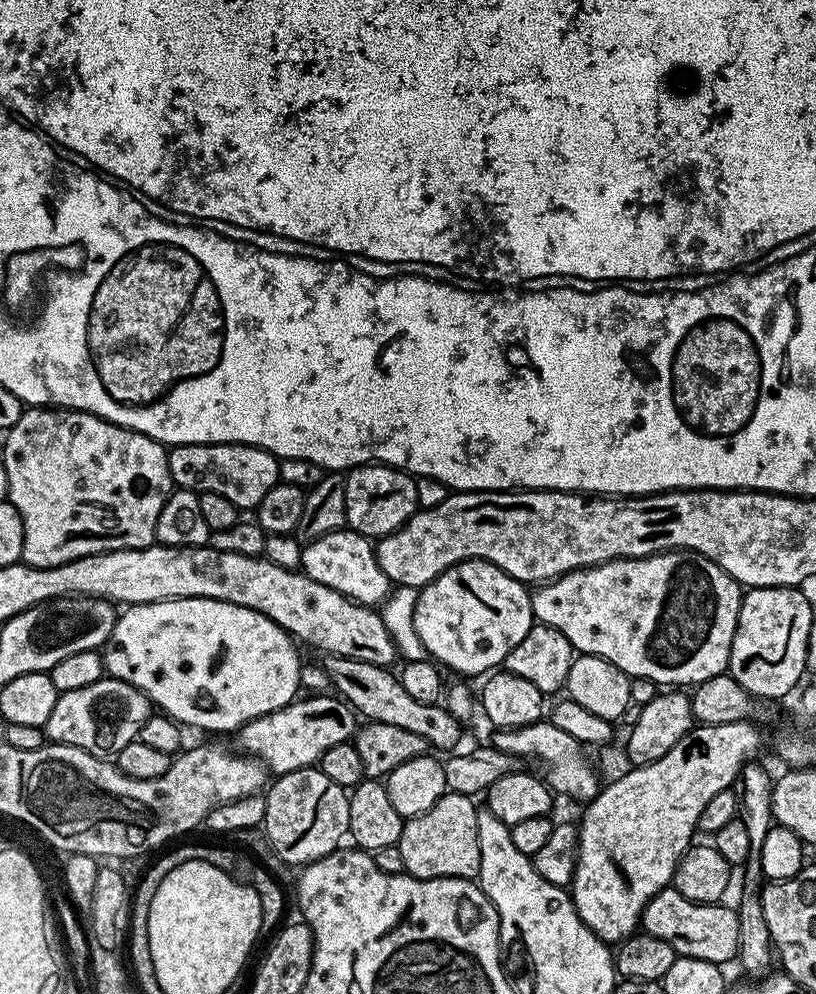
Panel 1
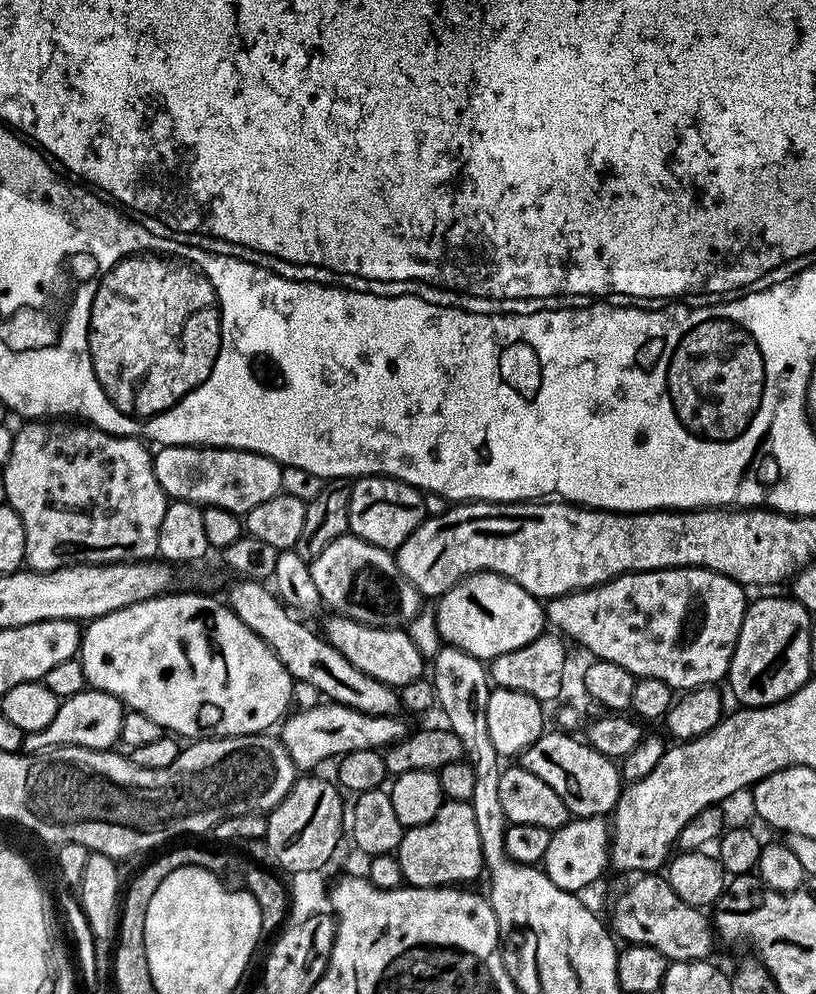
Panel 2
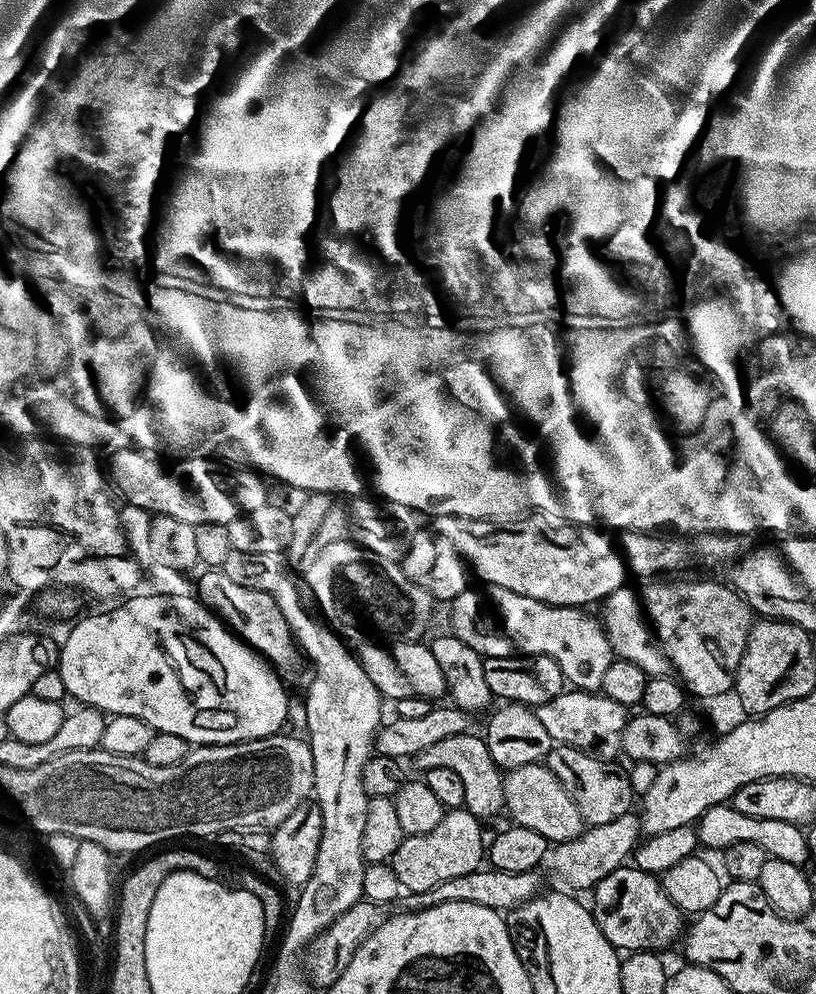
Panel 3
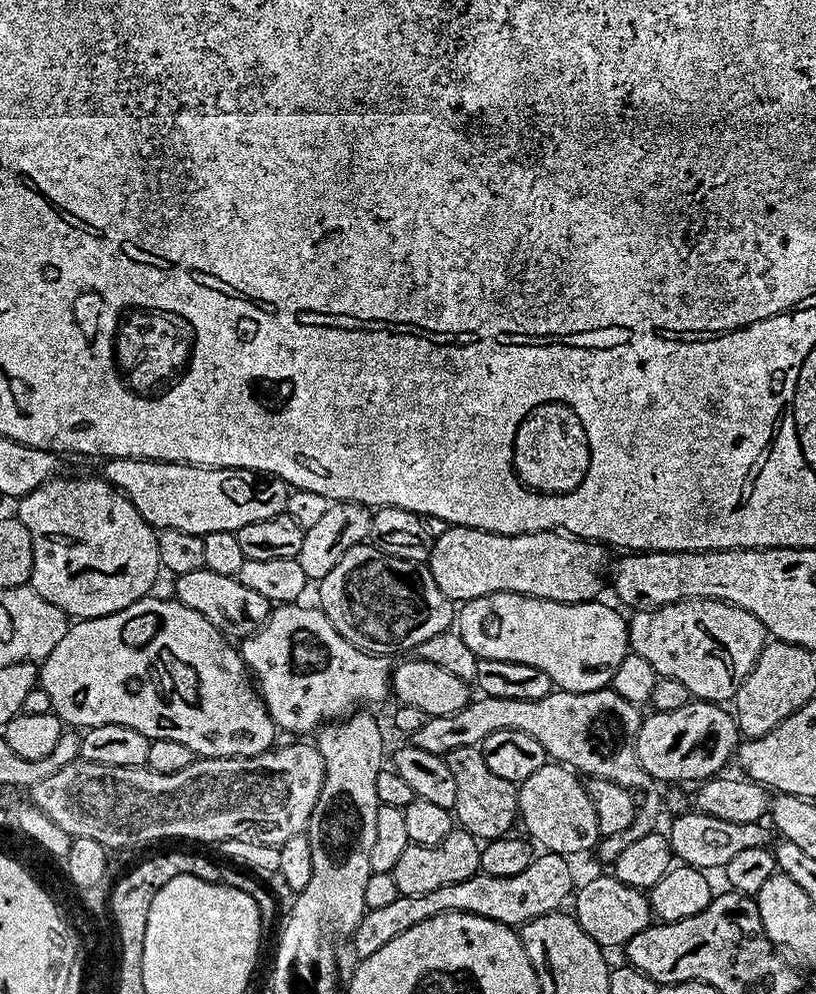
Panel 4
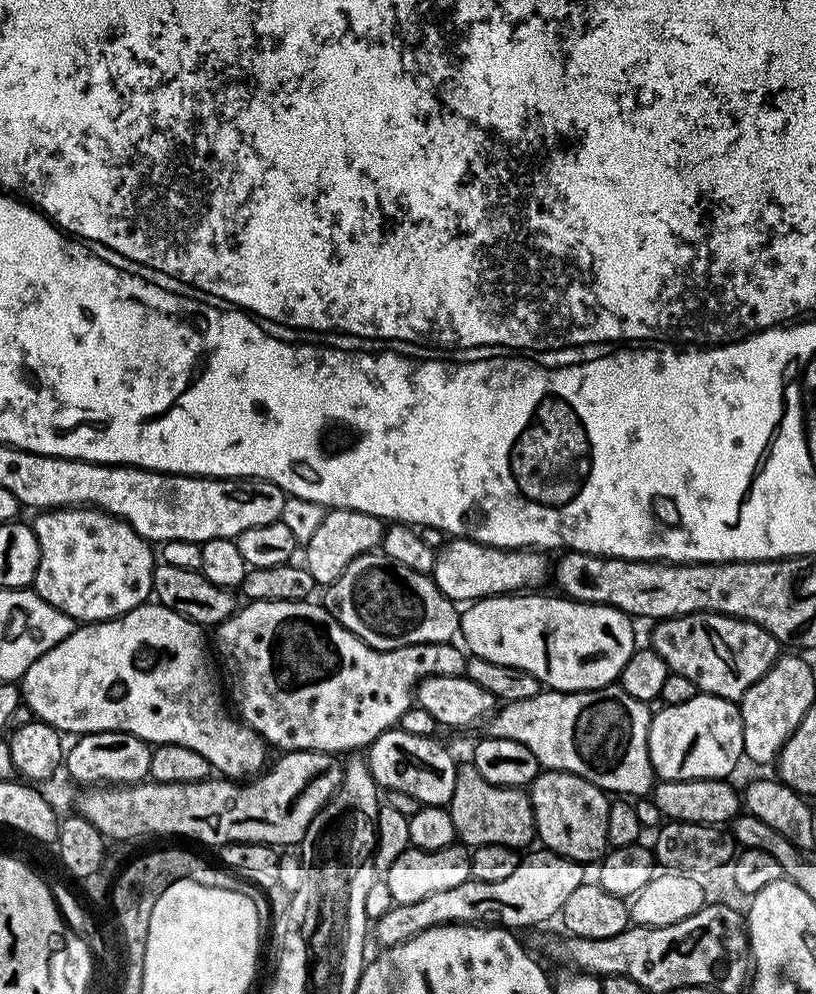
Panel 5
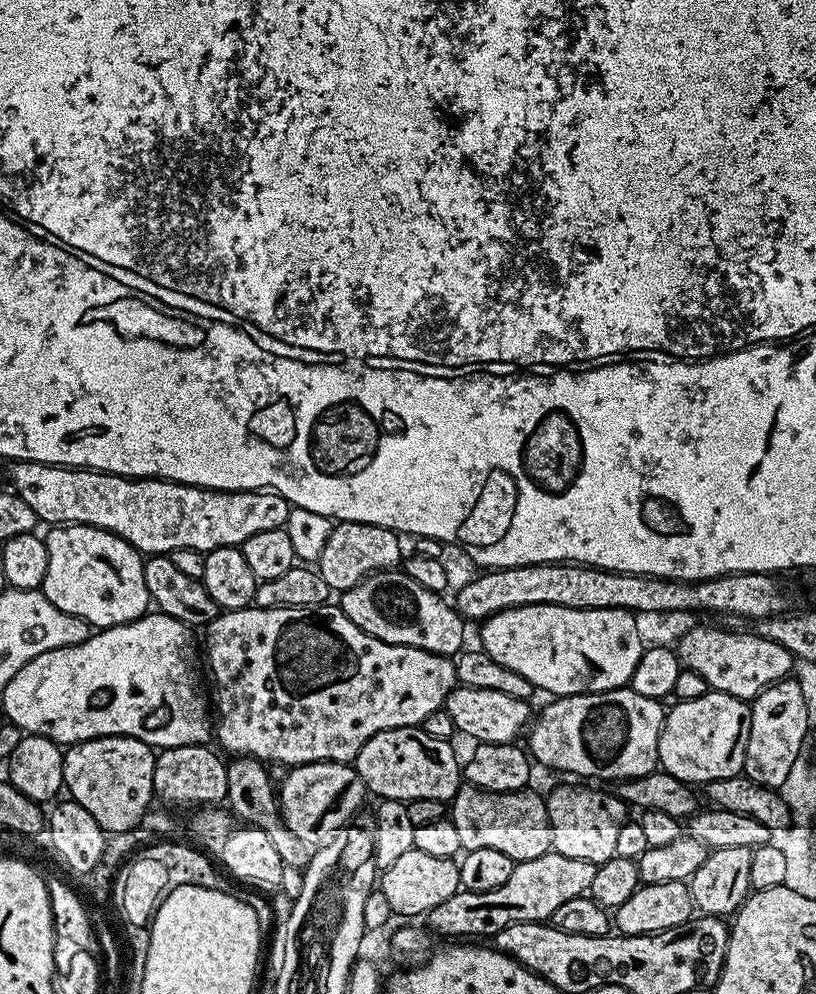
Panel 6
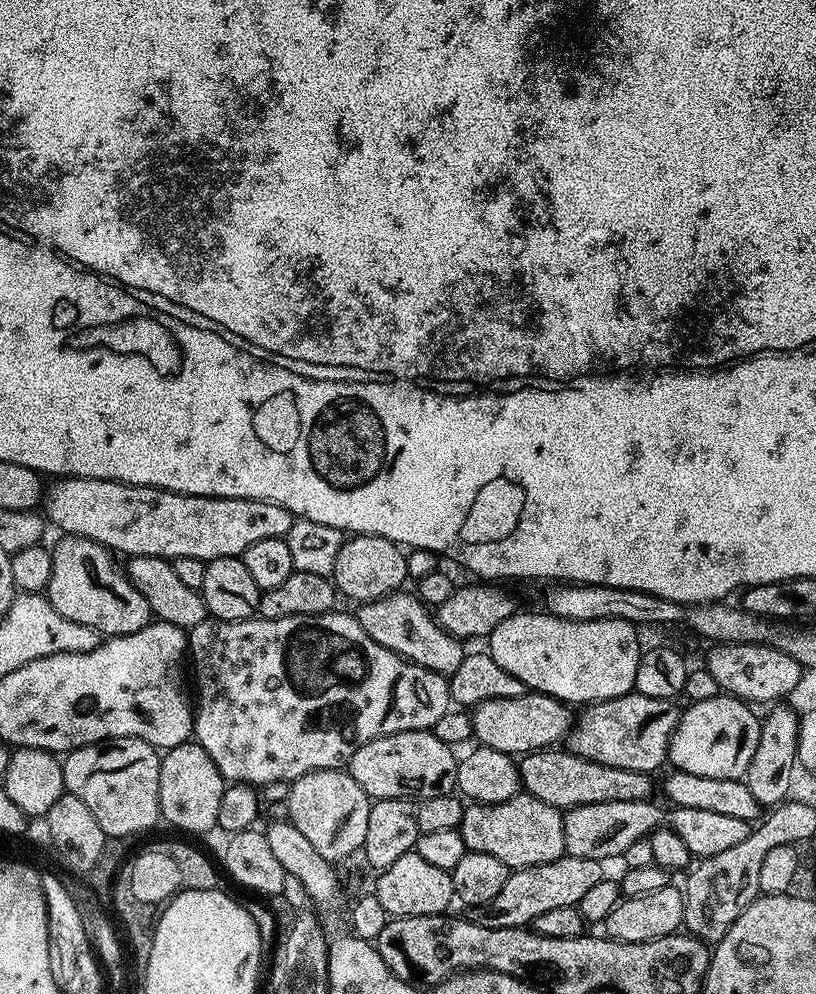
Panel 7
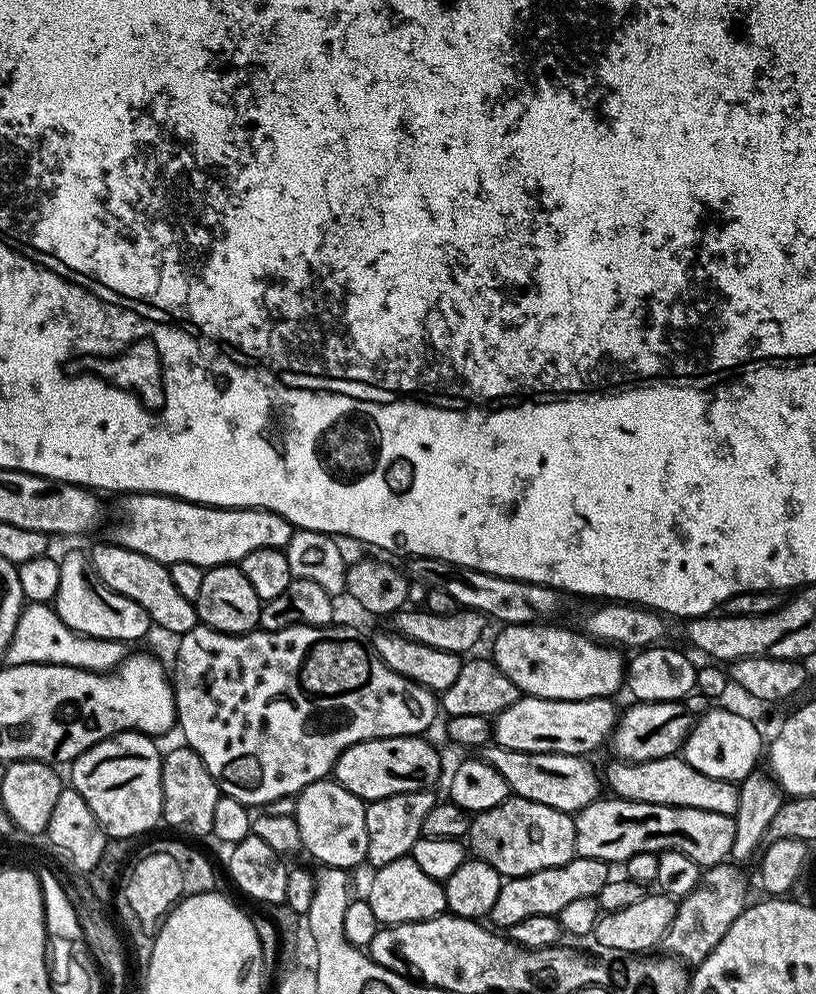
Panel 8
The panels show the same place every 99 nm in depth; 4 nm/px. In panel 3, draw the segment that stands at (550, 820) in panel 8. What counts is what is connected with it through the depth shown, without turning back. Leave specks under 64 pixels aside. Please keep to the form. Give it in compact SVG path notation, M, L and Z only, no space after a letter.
M471 731L462 734L450 734L450 738L441 738L431 743L416 755L414 764L421 768L421 773L445 768L454 770L458 778L462 778L464 791L464 807L472 811L475 816L487 818L496 816L504 808L504 776L502 770L494 762L488 749L488 741L483 735L471 736Z

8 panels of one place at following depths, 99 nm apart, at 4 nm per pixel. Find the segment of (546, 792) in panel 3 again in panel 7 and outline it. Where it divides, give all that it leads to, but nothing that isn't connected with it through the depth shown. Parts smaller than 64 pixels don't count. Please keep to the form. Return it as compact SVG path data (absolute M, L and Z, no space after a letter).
M639 800L638 802L602 802L601 804L587 804L577 808L567 809L564 818L564 851L567 855L578 858L590 858L601 862L608 862L611 856L623 857L624 852L633 842L651 836L652 832L661 827L660 808L656 802Z

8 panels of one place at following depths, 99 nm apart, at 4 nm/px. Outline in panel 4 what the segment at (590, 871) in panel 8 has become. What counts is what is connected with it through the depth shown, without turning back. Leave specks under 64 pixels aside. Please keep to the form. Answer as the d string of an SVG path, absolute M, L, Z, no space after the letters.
M545 851L540 855L532 859L530 866L526 866L522 874L514 874L510 878L477 874L462 882L450 882L450 886L438 886L438 890L430 890L427 894L399 895L386 906L367 909L358 922L354 935L354 951L357 957L374 954L382 946L386 946L390 938L443 912L469 912L475 916L497 920L499 924L523 926L534 918L557 911L563 905L560 903L567 896L569 899L574 892L572 868L568 865L571 863L556 852Z

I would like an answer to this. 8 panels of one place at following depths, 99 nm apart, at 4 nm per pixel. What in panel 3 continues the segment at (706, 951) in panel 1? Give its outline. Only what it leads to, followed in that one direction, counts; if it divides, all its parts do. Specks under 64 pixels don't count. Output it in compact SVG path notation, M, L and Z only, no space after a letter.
M635 866L619 868L606 878L602 878L602 882L598 882L595 888L591 889L590 896L592 896L590 911L592 917L596 919L598 930L602 930L602 934L617 950L623 950L625 953L661 950L660 948L666 947L667 944L674 943L676 935L678 935L677 940L681 935L682 913L674 906L674 902L670 902L670 898L664 893L661 881L653 873L643 872L641 868Z

